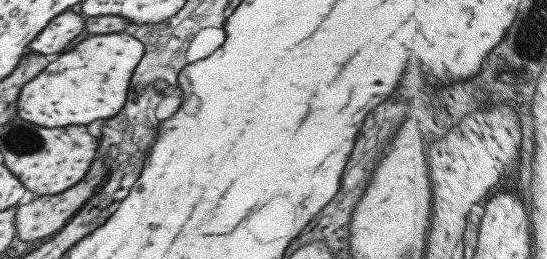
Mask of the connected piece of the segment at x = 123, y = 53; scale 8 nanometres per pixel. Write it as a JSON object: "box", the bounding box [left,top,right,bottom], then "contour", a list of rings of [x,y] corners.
{"box":[17,33,143,129],"contour":[[[125,33],[95,35],[81,41],[73,51],[63,53],[57,61],[49,63],[41,75],[21,89],[17,101],[19,117],[51,129],[65,125],[89,125],[97,119],[115,117],[125,105],[131,83],[129,79],[143,57],[143,45]]]}

